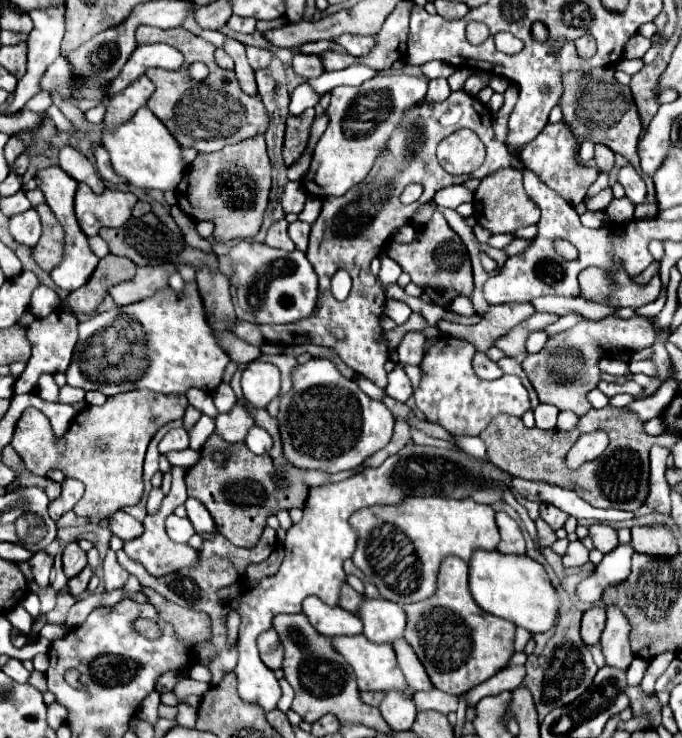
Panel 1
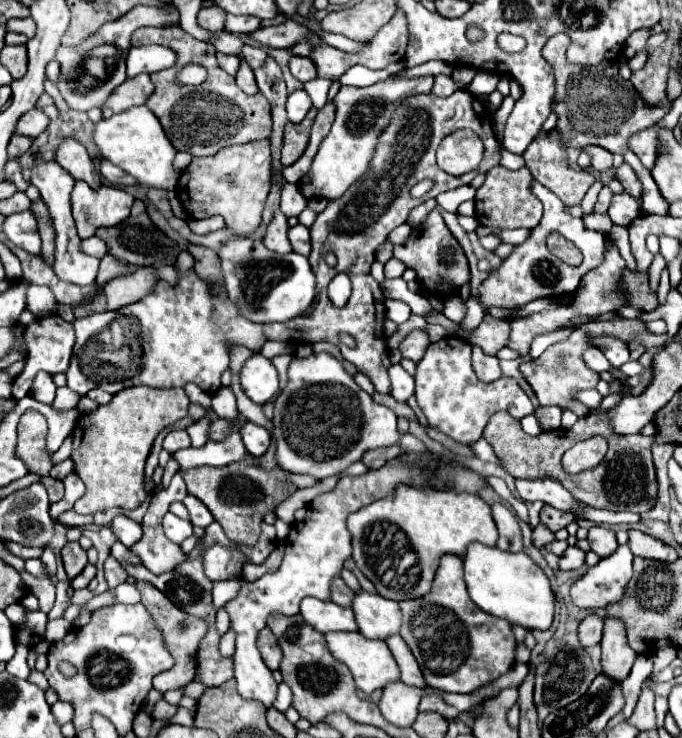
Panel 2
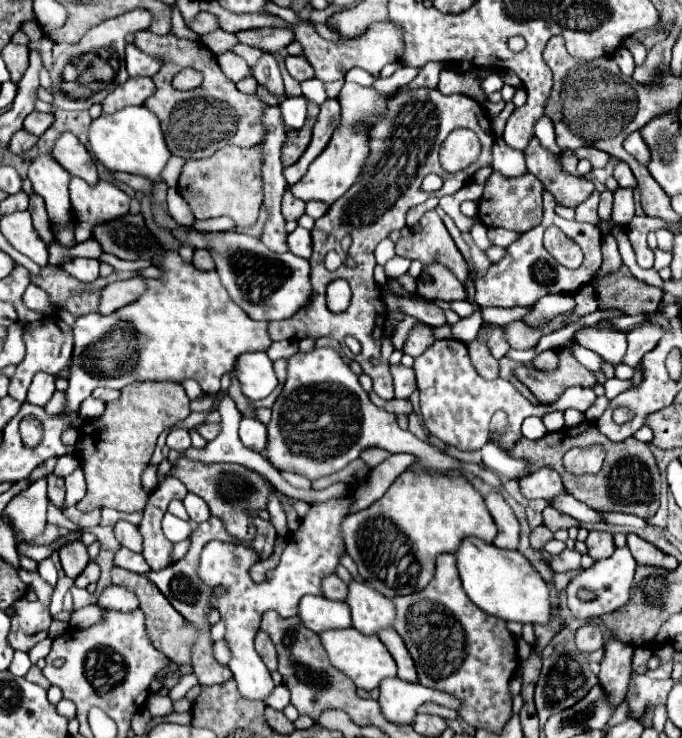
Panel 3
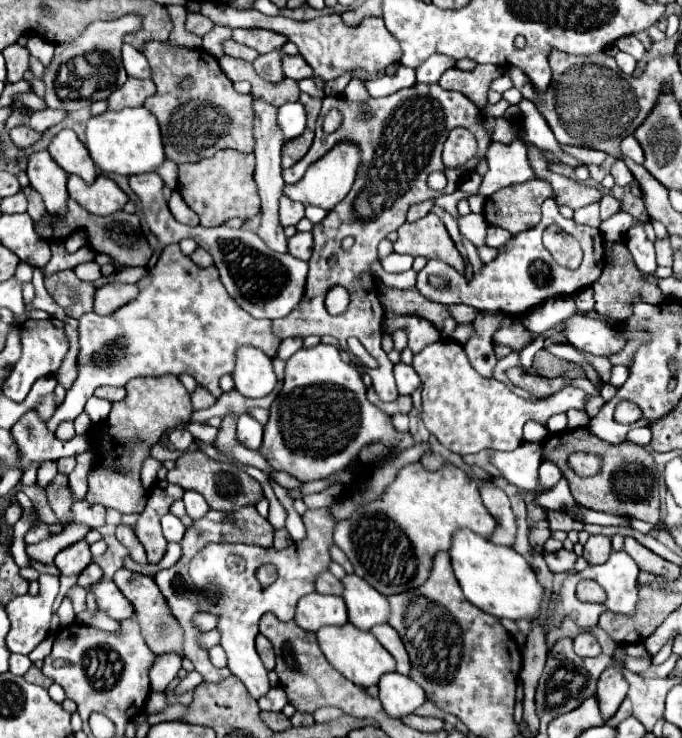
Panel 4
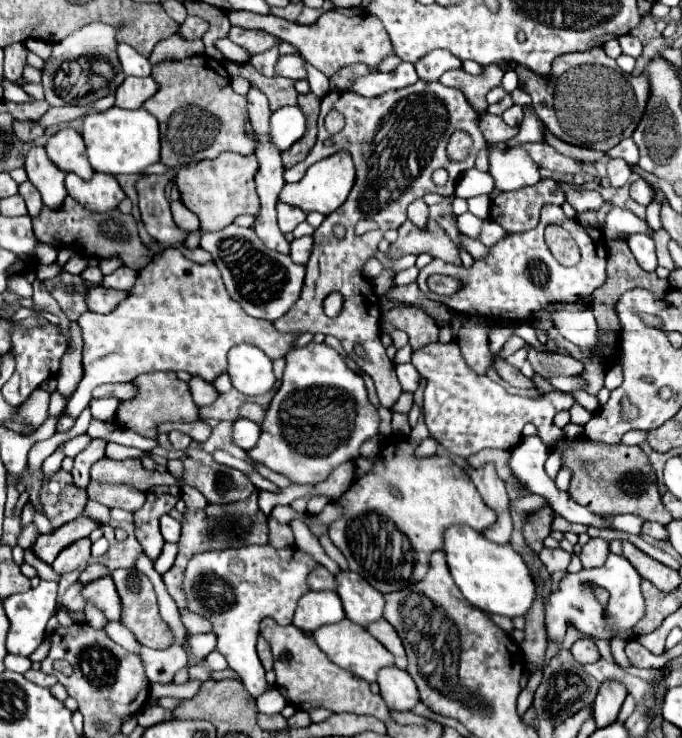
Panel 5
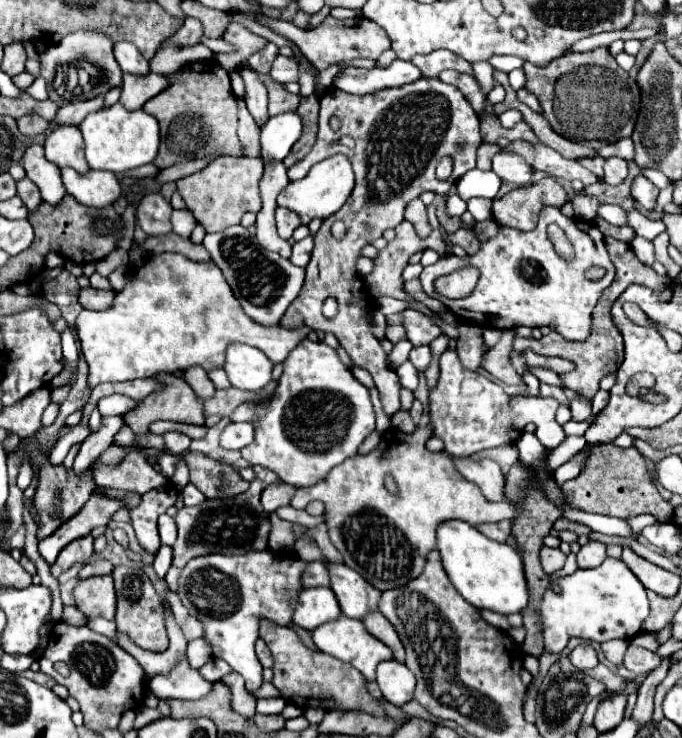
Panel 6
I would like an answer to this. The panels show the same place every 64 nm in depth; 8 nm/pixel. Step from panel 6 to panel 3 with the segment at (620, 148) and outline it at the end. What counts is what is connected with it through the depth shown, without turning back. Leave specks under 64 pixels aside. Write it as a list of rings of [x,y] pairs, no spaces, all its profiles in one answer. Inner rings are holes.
[[[632,132],[626,140],[624,140],[624,150],[628,154],[632,154],[640,164],[648,164],[648,146],[644,140],[640,140],[638,132]]]

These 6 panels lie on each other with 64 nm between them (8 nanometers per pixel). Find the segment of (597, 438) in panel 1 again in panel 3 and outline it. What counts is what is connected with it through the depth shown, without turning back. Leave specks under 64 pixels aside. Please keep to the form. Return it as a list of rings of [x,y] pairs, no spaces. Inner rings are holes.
[[[598,446],[590,448],[572,448],[564,456],[564,466],[568,472],[582,476],[582,474],[596,474],[602,468],[604,452]]]

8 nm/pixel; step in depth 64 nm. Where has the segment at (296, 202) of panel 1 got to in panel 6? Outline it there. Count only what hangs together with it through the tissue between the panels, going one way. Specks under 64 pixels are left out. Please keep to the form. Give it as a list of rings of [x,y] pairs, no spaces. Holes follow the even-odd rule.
[[[276,208],[276,228],[278,228],[280,238],[290,240],[292,232],[298,226],[300,226],[300,220],[296,218],[296,214],[292,214],[290,210],[284,210],[284,208]]]

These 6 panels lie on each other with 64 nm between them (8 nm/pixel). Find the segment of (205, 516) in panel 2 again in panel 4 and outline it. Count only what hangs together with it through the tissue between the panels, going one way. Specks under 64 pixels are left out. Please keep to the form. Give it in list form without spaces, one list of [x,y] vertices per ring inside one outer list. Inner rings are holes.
[[[186,490],[184,492],[184,504],[186,504],[186,512],[188,512],[188,516],[192,520],[202,518],[210,510],[210,506],[204,500],[204,496],[198,494],[198,492],[194,492],[194,490]]]

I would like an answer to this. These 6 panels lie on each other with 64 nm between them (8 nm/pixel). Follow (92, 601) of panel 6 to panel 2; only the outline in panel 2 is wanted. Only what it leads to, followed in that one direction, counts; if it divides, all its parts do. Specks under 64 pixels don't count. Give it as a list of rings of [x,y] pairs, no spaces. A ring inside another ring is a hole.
[[[127,582],[114,588],[112,594],[114,594],[116,604],[136,604],[139,601],[138,590]]]

